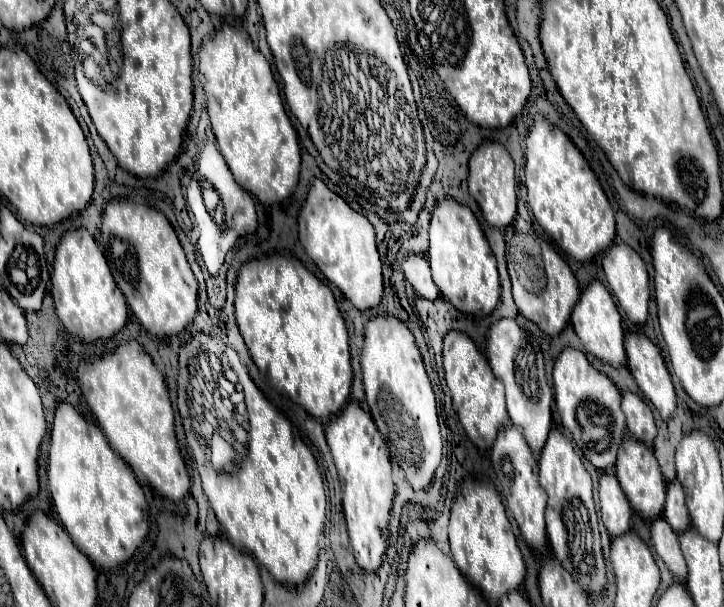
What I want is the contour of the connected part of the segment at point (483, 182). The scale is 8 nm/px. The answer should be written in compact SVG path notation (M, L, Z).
M485 141L473 151L469 159L469 193L477 199L491 227L503 229L513 223L517 215L517 183L515 183L515 165L505 145Z

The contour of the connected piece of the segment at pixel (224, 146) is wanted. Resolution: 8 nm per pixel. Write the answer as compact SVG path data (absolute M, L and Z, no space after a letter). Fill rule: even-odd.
M223 23L213 39L207 37L203 41L199 71L217 147L235 181L265 205L291 197L299 181L301 165L297 133L287 117L271 65L263 53L255 49L241 23Z

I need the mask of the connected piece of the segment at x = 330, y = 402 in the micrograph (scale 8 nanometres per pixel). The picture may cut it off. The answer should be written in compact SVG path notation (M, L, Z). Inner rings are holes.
M275 253L243 265L235 281L235 317L253 361L277 391L291 397L317 419L327 419L347 403L353 371L345 321L331 289L323 285L299 259Z

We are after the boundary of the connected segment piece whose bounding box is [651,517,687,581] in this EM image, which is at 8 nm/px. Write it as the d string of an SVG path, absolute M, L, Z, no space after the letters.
M657 517L651 523L651 541L653 541L657 555L665 561L665 565L675 575L675 581L685 581L687 565L685 565L685 559L683 559L683 553L679 547L679 537L669 527L665 517Z

